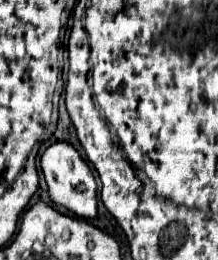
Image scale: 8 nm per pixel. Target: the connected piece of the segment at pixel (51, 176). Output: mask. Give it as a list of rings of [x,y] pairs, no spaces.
[[[64,141],[50,145],[40,157],[40,167],[44,173],[44,181],[48,185],[48,195],[50,195],[54,205],[68,209],[82,219],[94,219],[98,215],[94,175],[92,175],[90,167],[84,163],[84,159],[80,157],[80,153],[72,145],[64,143]]]

